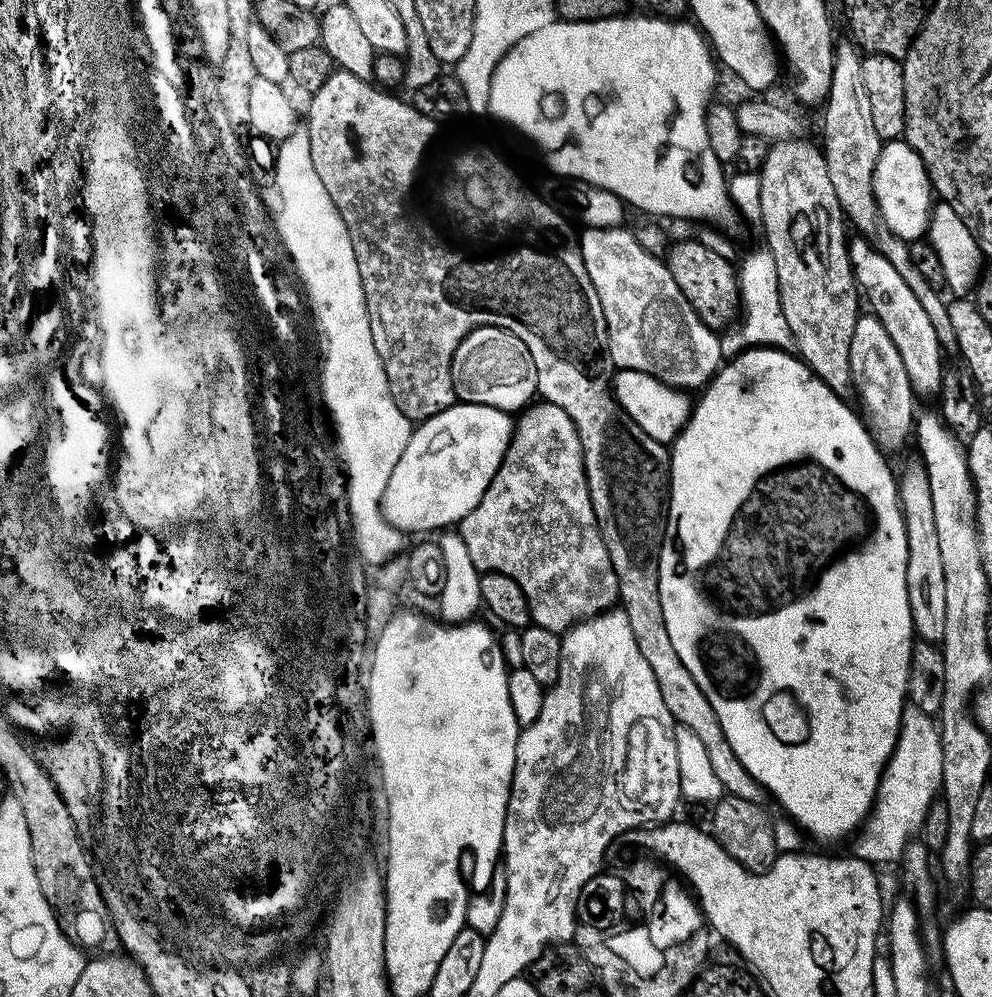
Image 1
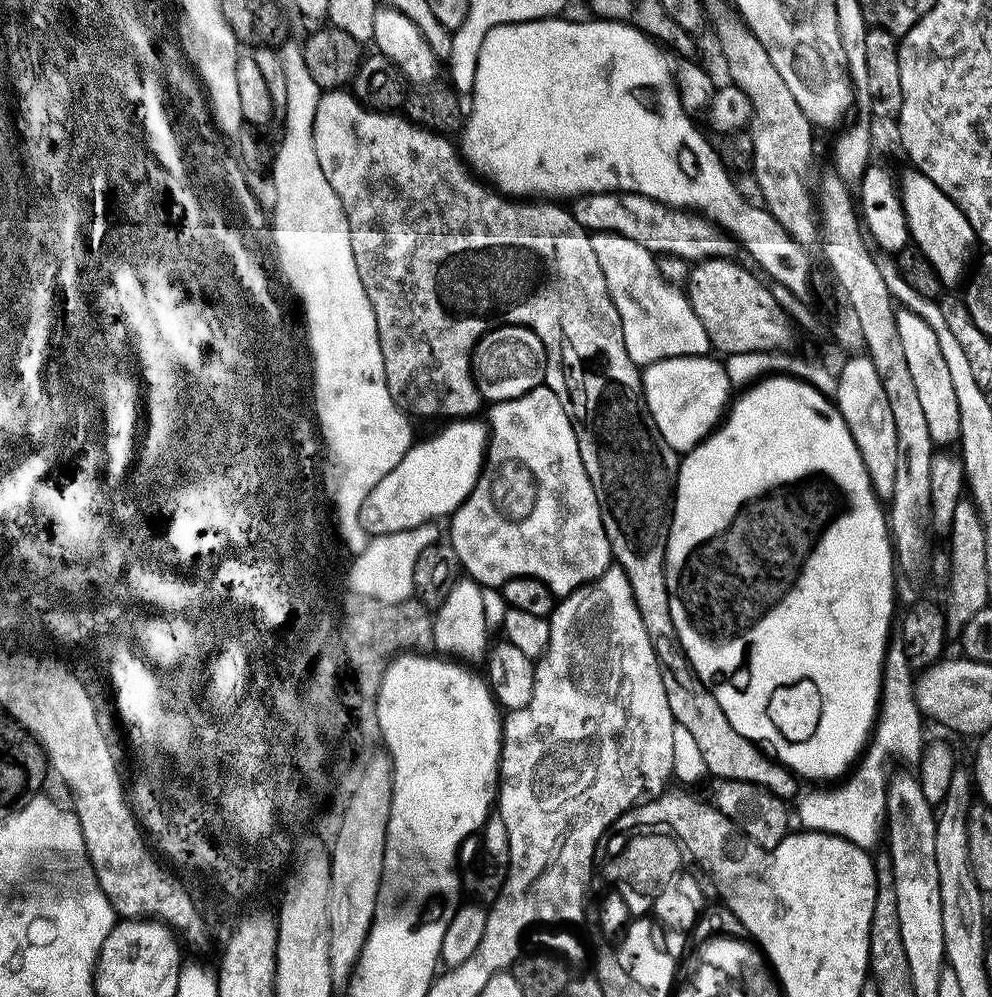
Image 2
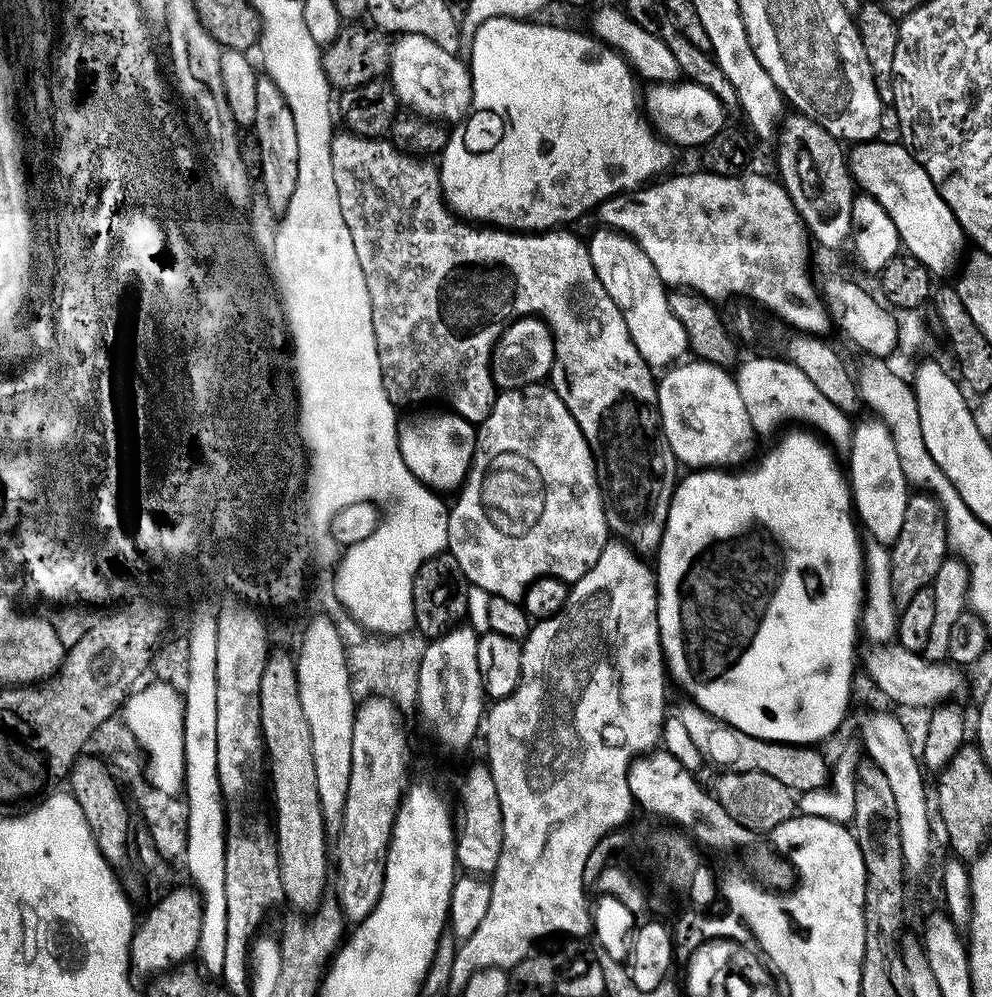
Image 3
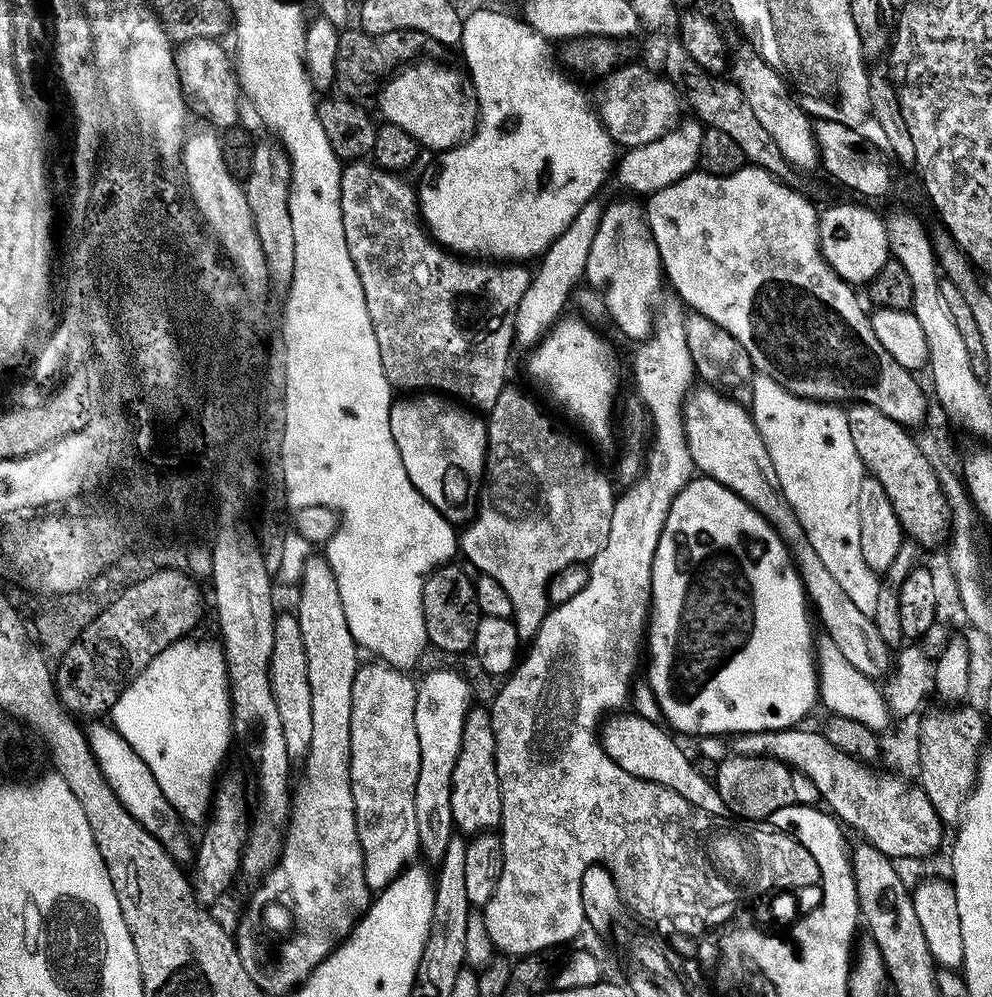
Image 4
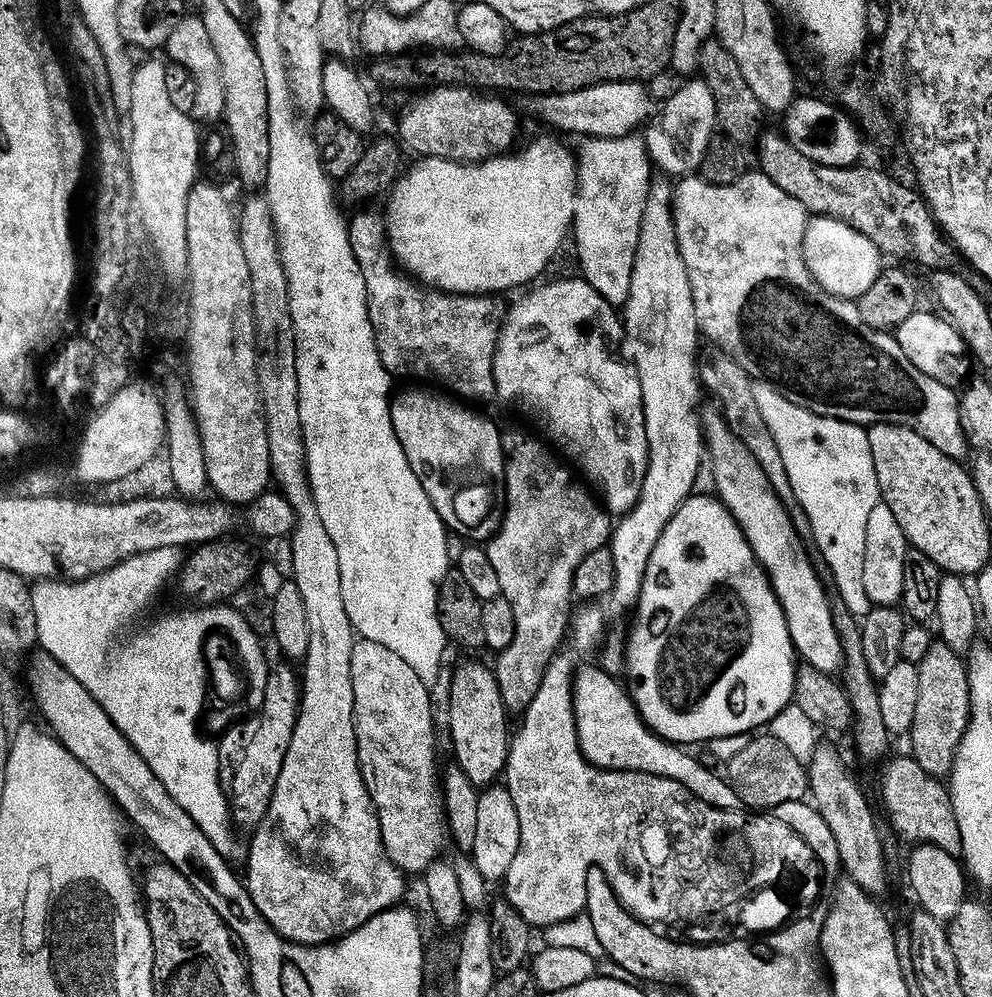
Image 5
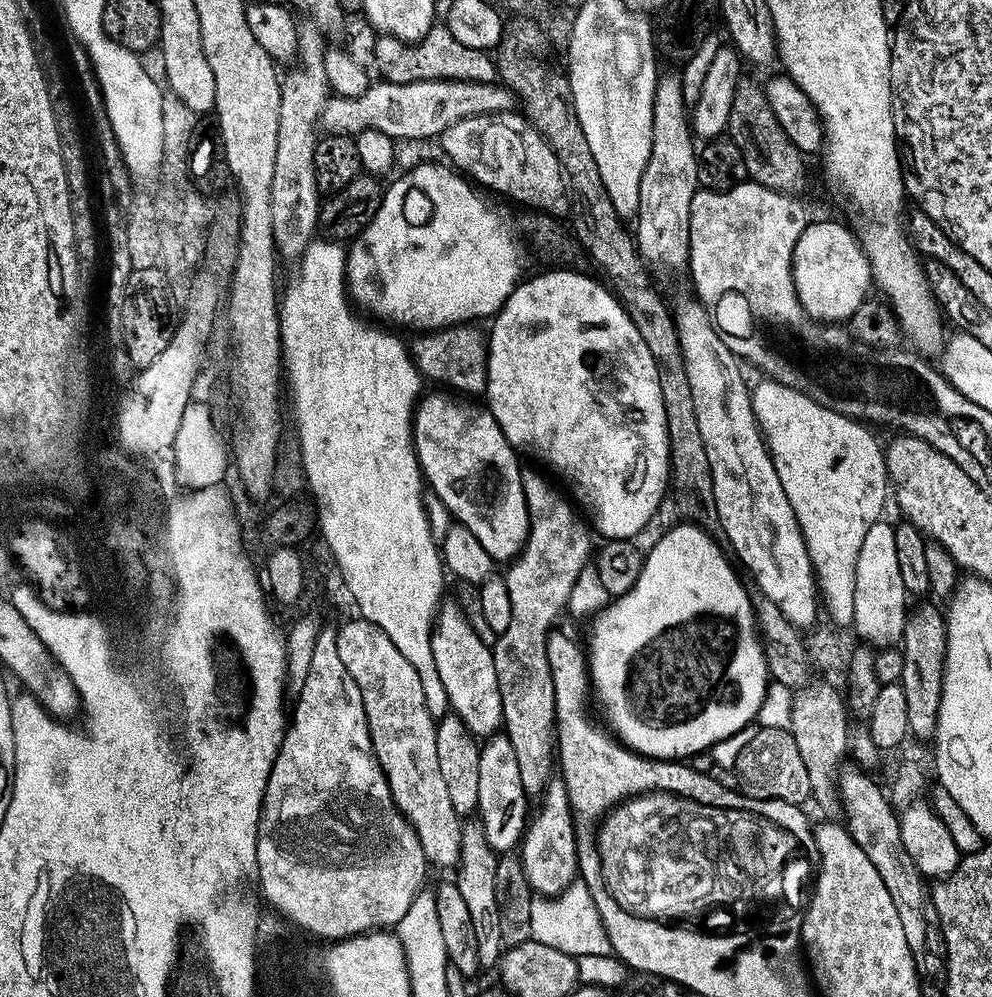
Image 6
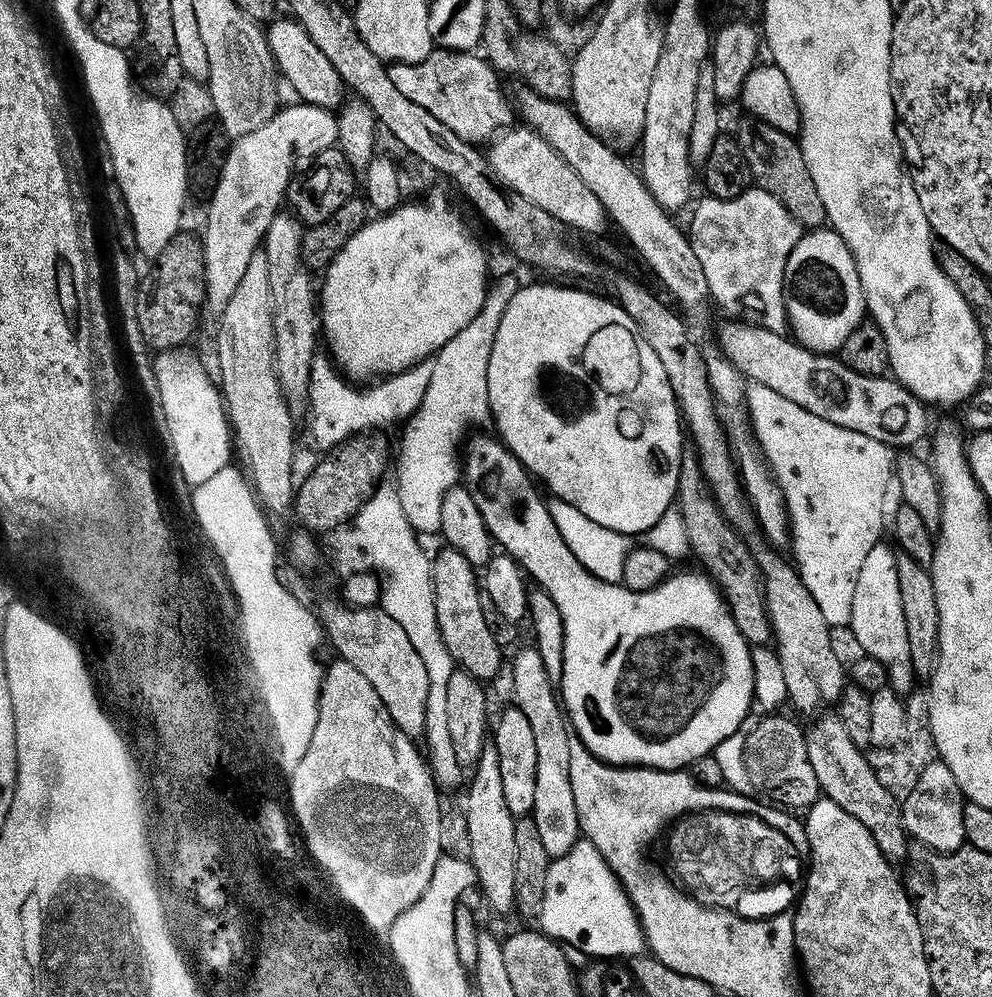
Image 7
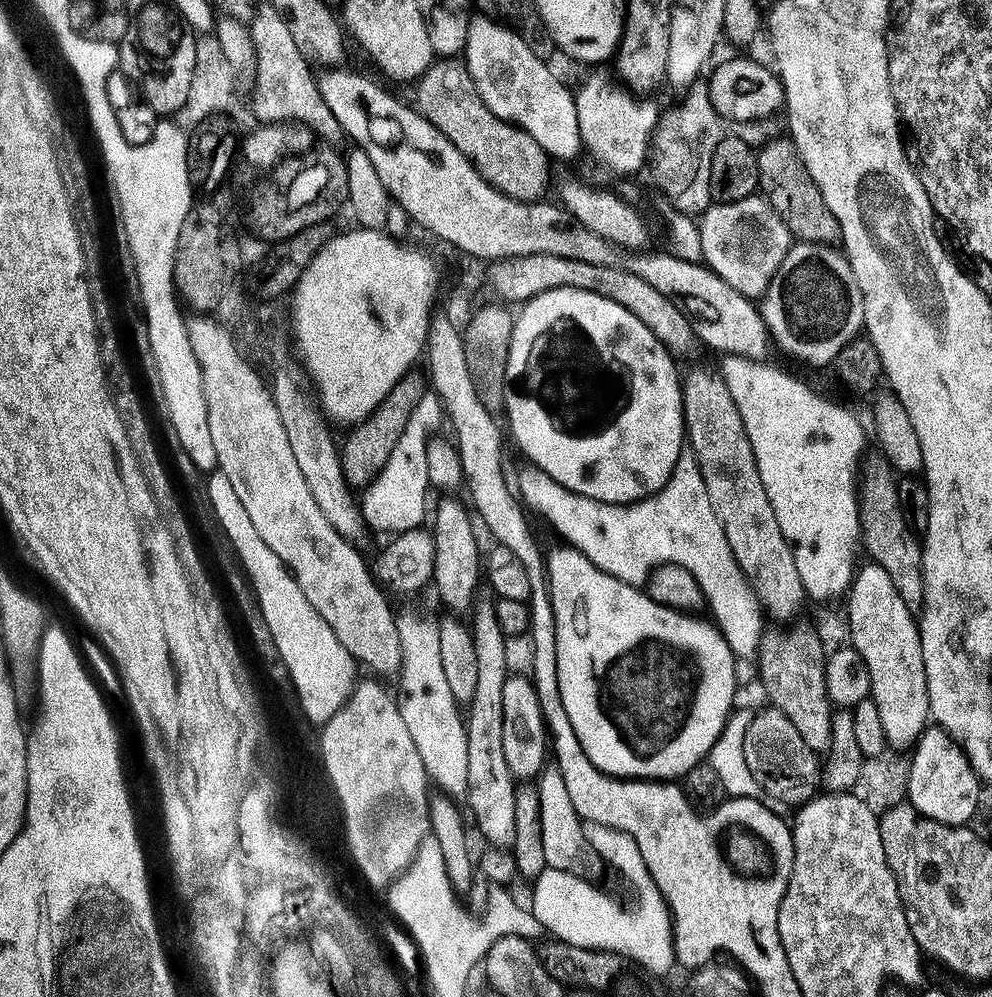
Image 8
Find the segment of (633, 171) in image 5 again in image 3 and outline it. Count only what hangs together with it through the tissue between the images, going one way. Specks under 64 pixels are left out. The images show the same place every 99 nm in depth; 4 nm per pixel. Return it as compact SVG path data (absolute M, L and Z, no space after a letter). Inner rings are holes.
M598 228L587 245L595 273L615 304L624 310L627 332L638 347L638 354L652 368L666 368L679 361L689 349L686 330L669 310L667 287L650 258L633 238L615 229Z

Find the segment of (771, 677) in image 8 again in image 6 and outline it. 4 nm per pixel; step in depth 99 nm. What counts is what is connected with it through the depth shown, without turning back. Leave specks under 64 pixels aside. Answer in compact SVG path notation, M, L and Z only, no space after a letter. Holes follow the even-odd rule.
M844 766L839 771L839 799L843 815L848 815L847 830L854 842L862 846L866 858L874 862L874 870L878 870L886 890L890 890L890 898L898 909L898 919L902 921L906 944L910 946L917 972L924 978L943 977L948 951L944 945L944 931L940 929L940 915L932 901L932 889L929 881L918 870L918 866L914 866L914 858L906 854L906 846L902 846L897 810L893 808L881 785L879 788L871 778L867 771L857 766Z

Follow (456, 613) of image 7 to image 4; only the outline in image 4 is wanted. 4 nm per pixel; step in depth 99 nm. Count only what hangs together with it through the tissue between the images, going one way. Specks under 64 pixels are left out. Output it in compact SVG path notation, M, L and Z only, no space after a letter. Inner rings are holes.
M476 707L468 709L468 717L462 730L462 750L458 750L458 762L454 764L450 786L450 810L453 811L455 827L468 836L497 829L502 814L502 790L498 786L492 714L487 707Z

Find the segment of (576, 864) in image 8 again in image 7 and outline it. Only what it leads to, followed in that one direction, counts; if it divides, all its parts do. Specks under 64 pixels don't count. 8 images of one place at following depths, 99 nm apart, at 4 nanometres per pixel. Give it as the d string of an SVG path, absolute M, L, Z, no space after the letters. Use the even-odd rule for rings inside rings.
M535 646L520 648L512 656L512 696L514 707L526 716L534 734L537 773L534 774L534 804L530 816L549 857L565 856L580 838L580 823L574 806L574 790L570 790L570 724L558 699L554 682L546 674L546 666Z

